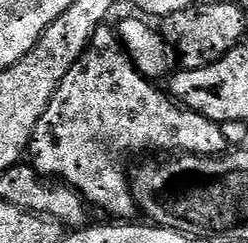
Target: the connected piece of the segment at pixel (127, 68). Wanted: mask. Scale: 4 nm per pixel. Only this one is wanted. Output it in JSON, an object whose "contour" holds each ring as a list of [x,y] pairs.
{"contour":[[[109,24],[101,25],[92,35],[92,39],[88,43],[88,47],[83,51],[82,57],[72,67],[72,71],[68,71],[68,75],[64,75],[64,83],[60,83],[60,87],[56,91],[56,95],[52,95],[52,103],[48,103],[48,111],[44,111],[44,115],[40,115],[40,123],[36,123],[36,131],[30,140],[30,148],[28,150],[29,164],[33,165],[36,172],[42,174],[47,179],[53,179],[63,185],[71,185],[72,188],[78,190],[91,206],[99,205],[106,213],[111,213],[114,219],[130,219],[136,213],[136,197],[132,192],[132,181],[128,176],[126,178],[126,160],[133,153],[146,153],[149,149],[174,149],[170,151],[181,151],[182,153],[197,153],[200,157],[212,157],[227,152],[228,146],[224,139],[224,131],[219,122],[208,119],[199,113],[193,113],[190,109],[183,107],[181,104],[175,103],[165,92],[162,93],[157,89],[155,82],[151,78],[138,70],[137,65],[126,51],[126,46],[122,44],[117,32]]]}

